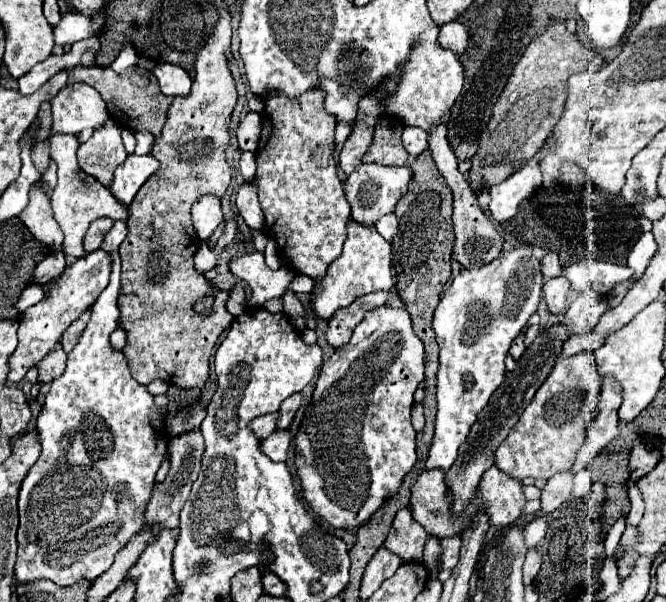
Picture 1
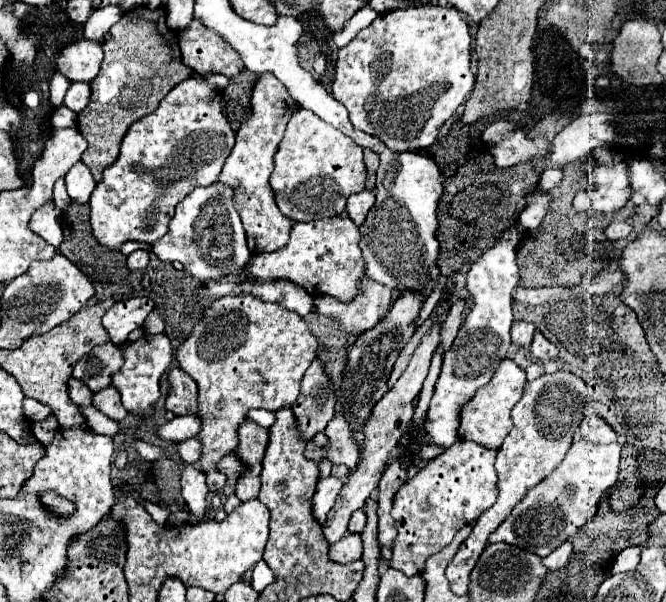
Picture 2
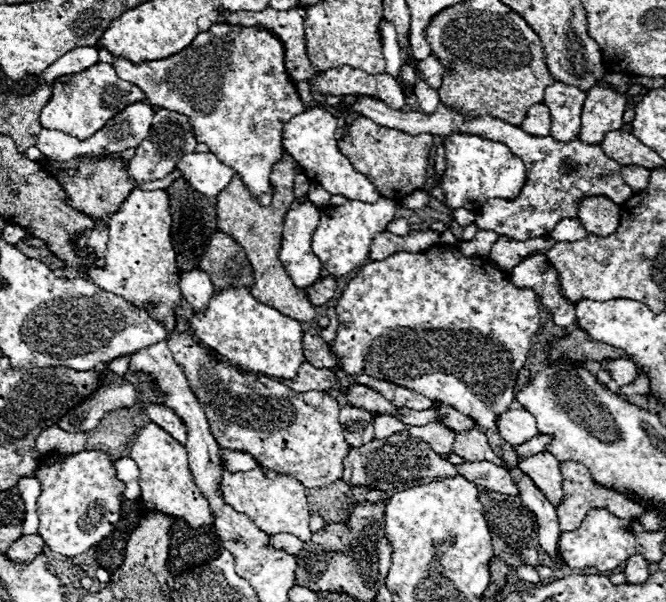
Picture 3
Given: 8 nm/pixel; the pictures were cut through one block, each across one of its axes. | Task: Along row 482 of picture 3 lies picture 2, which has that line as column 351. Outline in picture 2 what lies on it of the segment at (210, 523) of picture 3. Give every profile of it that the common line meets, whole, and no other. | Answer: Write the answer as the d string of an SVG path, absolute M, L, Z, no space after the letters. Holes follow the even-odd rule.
M310 110L292 114L270 174L276 206L286 218L294 222L314 222L326 216L340 216L346 210L348 196L364 190L364 180L366 168L362 162L362 148L354 140Z

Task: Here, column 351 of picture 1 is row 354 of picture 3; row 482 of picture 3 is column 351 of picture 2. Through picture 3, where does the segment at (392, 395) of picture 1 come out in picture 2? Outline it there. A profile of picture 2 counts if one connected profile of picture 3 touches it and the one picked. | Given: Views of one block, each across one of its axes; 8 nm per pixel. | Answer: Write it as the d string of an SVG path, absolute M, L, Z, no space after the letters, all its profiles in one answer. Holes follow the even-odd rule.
M356 510L356 512L352 514L352 518L350 518L348 532L352 532L352 534L360 534L360 532L364 530L364 526L366 526L366 514L364 514L364 510Z

